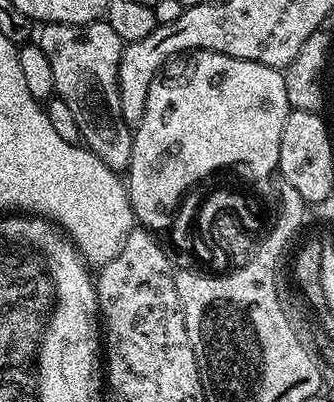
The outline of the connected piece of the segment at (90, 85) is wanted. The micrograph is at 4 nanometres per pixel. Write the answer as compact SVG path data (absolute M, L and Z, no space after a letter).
M102 18L87 24L43 23L36 42L52 66L54 96L63 100L68 111L76 117L81 143L112 171L125 173L132 158L134 134L120 110L118 71L124 47L120 34Z

